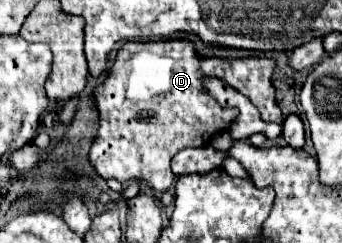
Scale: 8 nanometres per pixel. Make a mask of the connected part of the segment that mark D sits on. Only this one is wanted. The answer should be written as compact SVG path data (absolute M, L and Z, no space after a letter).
M151 41L151 43L125 43L125 47L117 53L115 65L111 75L105 79L105 83L97 89L97 105L101 111L101 127L93 141L93 147L89 151L89 163L95 169L95 173L103 179L117 179L121 183L137 179L147 181L153 185L157 193L165 193L173 181L175 175L169 167L175 153L187 147L203 147L211 141L213 133L219 129L227 129L237 117L235 109L221 107L203 87L203 79L207 77L219 77L245 97L259 109L261 119L267 123L283 123L283 113L275 101L275 89L271 85L271 73L275 69L275 61L271 59L201 59L195 55L193 43L189 41Z

